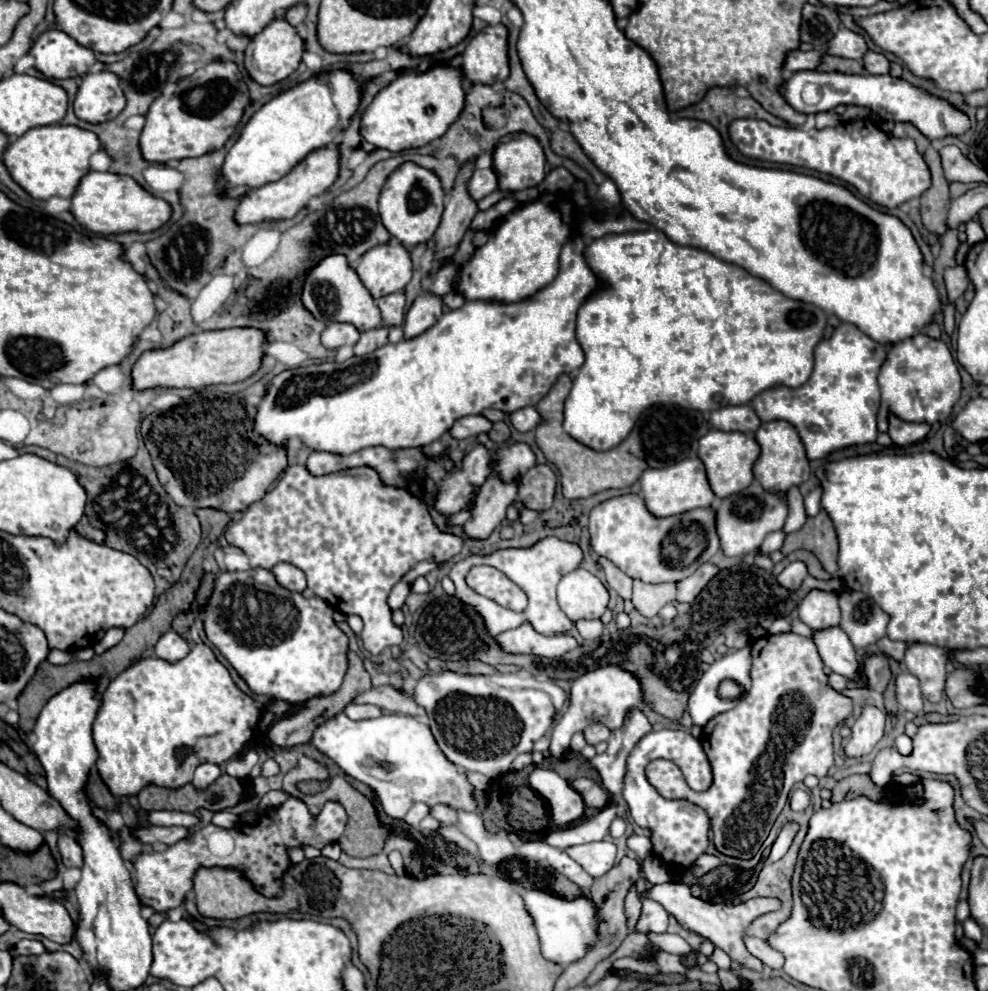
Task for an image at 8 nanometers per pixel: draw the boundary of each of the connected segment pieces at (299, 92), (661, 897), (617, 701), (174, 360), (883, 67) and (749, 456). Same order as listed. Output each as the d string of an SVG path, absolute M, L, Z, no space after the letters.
M322 71L304 83L276 95L262 109L258 109L240 133L240 139L226 155L222 173L226 189L232 187L262 187L264 183L278 181L310 151L328 147L336 135L346 131L352 115L358 111L362 99L362 81L346 71Z
M664 883L664 885L654 885L652 889L646 891L646 897L658 901L660 905L664 905L664 909L676 917L676 921L686 929L686 931L692 931L704 939L708 939L714 947L722 949L724 953L730 955L732 961L740 963L742 967L746 969L752 969L752 971L762 971L764 969L764 963L754 957L746 945L744 945L744 935L746 935L746 929L750 927L750 923L770 911L778 911L782 907L782 903L774 897L754 897L754 899L748 899L748 901L738 901L738 899L724 899L724 897L714 897L714 899L702 899L702 897L696 897L688 885L684 883Z
M604 665L600 669L592 669L578 679L572 681L570 687L570 703L564 715L558 719L554 731L552 731L552 743L550 753L554 757L562 757L570 749L570 739L574 733L584 731L590 723L604 723L610 731L620 729L624 725L624 713L628 709L644 709L644 701L640 701L640 681L632 677L626 669L620 669L620 665Z
M222 329L188 335L168 349L146 351L132 367L134 387L208 387L218 383L238 383L250 379L262 365L268 337L260 329Z
M870 51L864 55L864 69L870 75L886 75L886 73L890 73L890 61L886 59L884 53Z
M710 429L700 439L698 455L706 465L708 481L714 495L724 499L732 493L740 493L740 489L746 489L754 481L752 465L756 463L756 457L760 457L760 445L756 445L756 439L746 433L726 433L720 429Z

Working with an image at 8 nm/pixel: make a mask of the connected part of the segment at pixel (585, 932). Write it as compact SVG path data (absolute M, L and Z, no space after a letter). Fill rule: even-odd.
M528 891L524 895L526 901L526 909L530 911L530 915L534 917L538 935L540 935L540 947L542 947L542 955L558 965L570 965L580 961L582 957L586 957L586 953L600 941L598 935L598 905L580 895L574 899L564 899L552 893L542 893L542 891Z

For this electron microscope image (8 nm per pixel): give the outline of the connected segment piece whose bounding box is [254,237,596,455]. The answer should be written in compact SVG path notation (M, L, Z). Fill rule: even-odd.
M574 237L563 248L558 277L524 301L466 301L460 309L444 313L420 337L388 343L366 357L352 357L342 365L318 363L276 375L270 381L268 395L258 407L254 431L274 445L300 439L314 451L350 455L374 445L388 449L424 447L446 433L460 417L478 415L484 409L512 413L526 405L538 405L540 397L558 381L558 375L572 373L584 363L584 351L576 341L576 309L580 309L580 301L596 289L596 277L592 277L592 269L588 269L584 257L580 257L584 239Z

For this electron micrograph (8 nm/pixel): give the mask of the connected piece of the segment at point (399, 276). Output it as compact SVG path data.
M390 239L389 242L382 245L376 245L374 249L370 249L368 253L364 253L360 265L358 265L358 277L362 279L362 283L368 287L368 291L372 293L374 299L380 299L384 295L402 291L410 279L412 279L412 261L410 261L410 253L397 239Z

